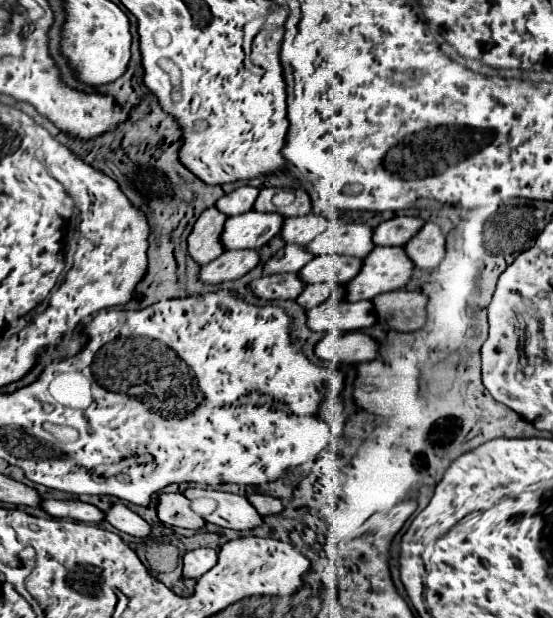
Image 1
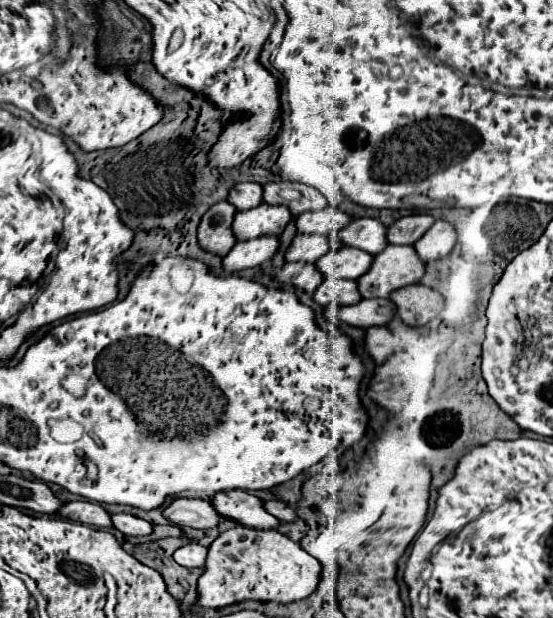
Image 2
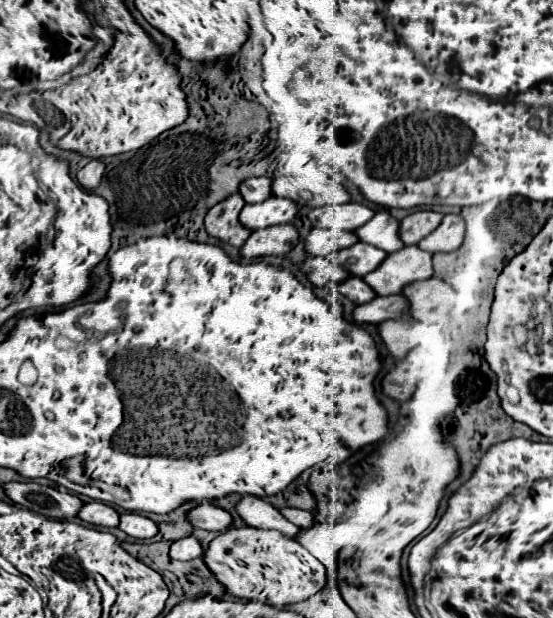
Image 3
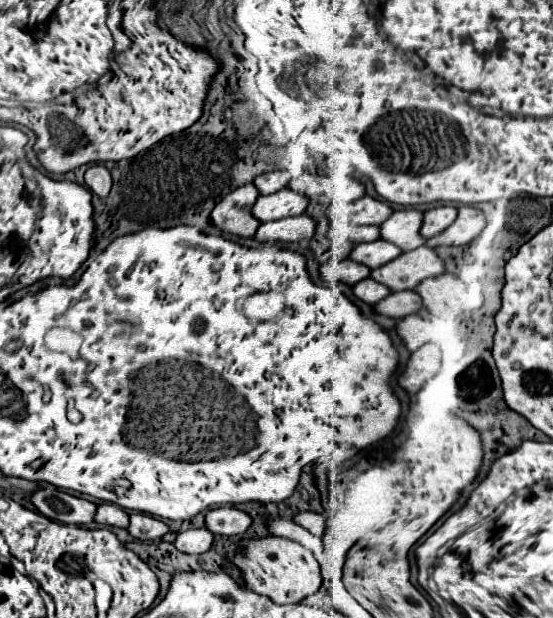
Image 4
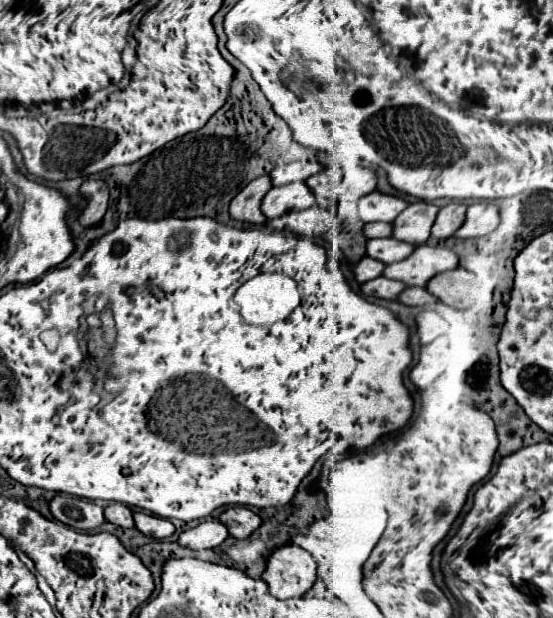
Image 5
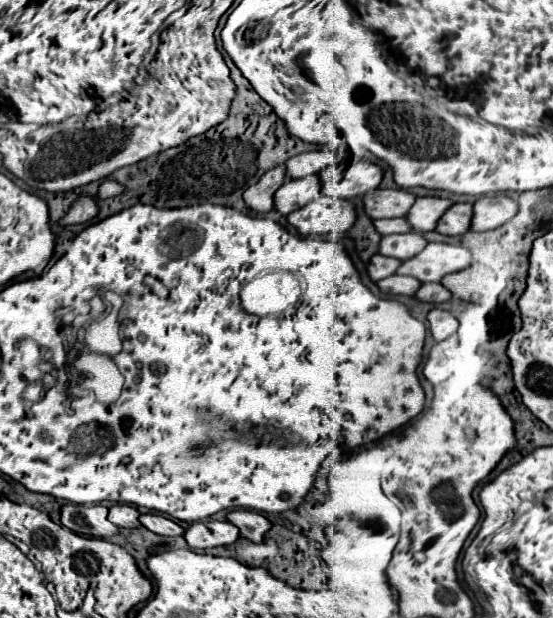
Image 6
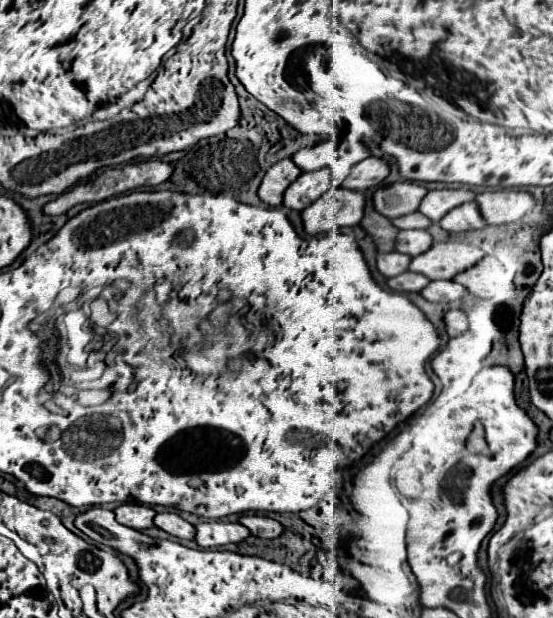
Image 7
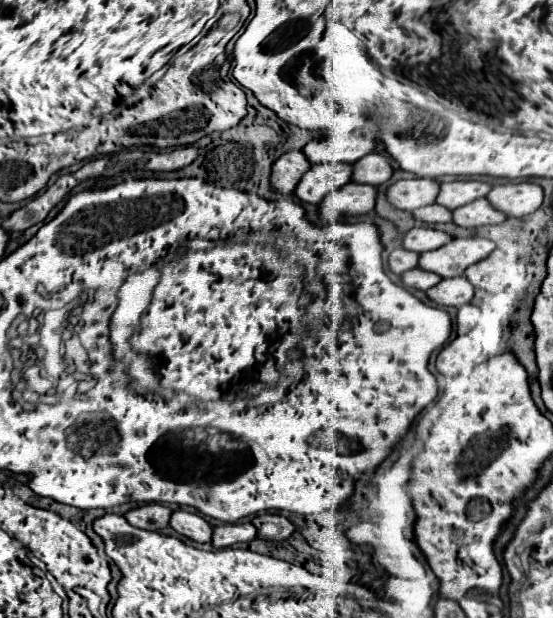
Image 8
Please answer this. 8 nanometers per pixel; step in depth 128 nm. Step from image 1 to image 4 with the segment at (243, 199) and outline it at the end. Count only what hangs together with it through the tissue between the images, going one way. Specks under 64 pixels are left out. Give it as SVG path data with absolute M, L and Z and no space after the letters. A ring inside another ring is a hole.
M274 170L274 172L266 172L266 174L256 176L256 180L252 184L256 184L260 196L266 196L266 194L274 194L274 192L286 188L290 178L292 178L290 172L286 172L286 170Z

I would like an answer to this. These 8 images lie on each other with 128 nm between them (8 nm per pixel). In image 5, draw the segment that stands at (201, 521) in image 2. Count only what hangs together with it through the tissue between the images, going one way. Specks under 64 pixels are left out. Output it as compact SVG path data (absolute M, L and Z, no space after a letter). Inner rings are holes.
M232 506L232 508L224 510L218 520L228 528L230 536L234 536L234 538L248 538L262 522L252 510L244 508L244 506Z

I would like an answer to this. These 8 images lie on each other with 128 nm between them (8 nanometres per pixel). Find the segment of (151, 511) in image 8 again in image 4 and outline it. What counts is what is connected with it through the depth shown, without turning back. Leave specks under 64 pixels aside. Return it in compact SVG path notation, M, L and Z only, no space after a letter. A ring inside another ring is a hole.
M100 504L96 508L94 522L104 524L104 526L118 526L118 528L128 528L128 512L122 510L116 504Z

